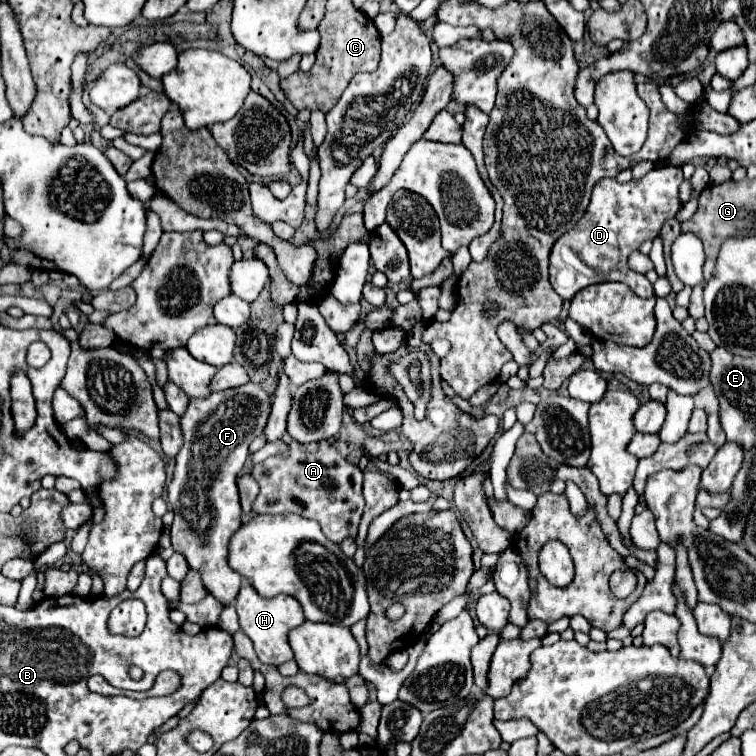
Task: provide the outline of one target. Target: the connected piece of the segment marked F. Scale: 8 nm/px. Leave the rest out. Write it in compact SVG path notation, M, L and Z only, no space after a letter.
M245 383L229 391L211 393L205 399L189 399L185 415L181 415L183 447L177 453L177 467L173 481L169 483L169 503L175 513L171 525L171 545L173 551L185 555L189 569L201 575L203 587L213 595L223 607L235 601L241 585L241 575L227 565L227 545L231 535L241 527L241 505L237 493L237 475L249 455L249 443L259 437L265 429L267 415L271 409L271 397L257 385Z

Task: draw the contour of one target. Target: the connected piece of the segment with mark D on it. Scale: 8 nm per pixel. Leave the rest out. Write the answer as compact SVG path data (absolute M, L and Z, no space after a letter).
M657 167L643 178L619 183L614 179L602 179L591 193L589 207L585 215L575 223L575 227L557 239L551 251L551 287L563 299L573 299L573 295L593 283L621 281L627 283L639 297L651 297L653 285L645 275L631 271L627 259L645 239L655 239L663 221L675 217L681 203L677 199L679 185L683 181L681 167Z

